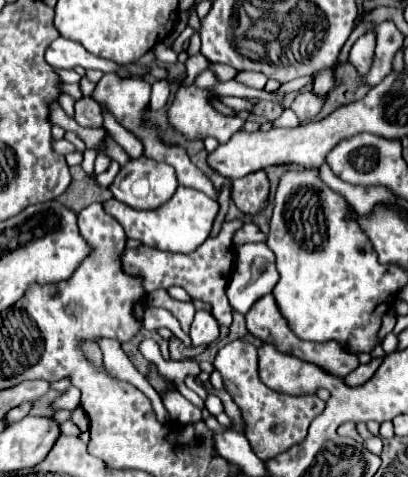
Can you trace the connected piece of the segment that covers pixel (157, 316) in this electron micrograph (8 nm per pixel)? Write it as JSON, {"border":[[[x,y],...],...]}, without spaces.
{"border":[[[149,306],[147,312],[145,312],[145,318],[143,318],[143,328],[147,330],[159,330],[159,328],[169,328],[177,338],[181,338],[181,341],[188,348],[193,348],[191,339],[188,334],[185,334],[177,322],[177,318],[173,318],[171,312],[163,310],[163,308],[155,308],[155,306]]]}

